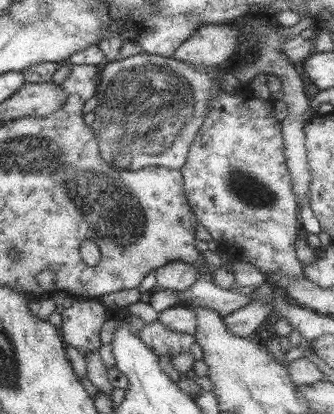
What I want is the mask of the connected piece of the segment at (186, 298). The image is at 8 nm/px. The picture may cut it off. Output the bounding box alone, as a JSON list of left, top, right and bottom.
[149,275,254,318]

